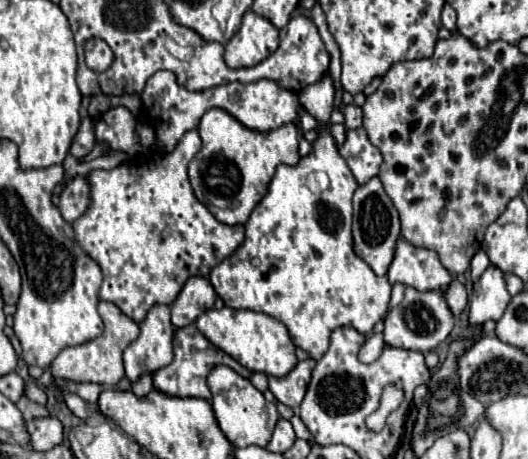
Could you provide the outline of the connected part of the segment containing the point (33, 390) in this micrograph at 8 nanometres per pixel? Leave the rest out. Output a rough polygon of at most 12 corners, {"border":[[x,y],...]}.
{"border":[[35,382],[25,383],[25,396],[41,405],[46,393]]}

